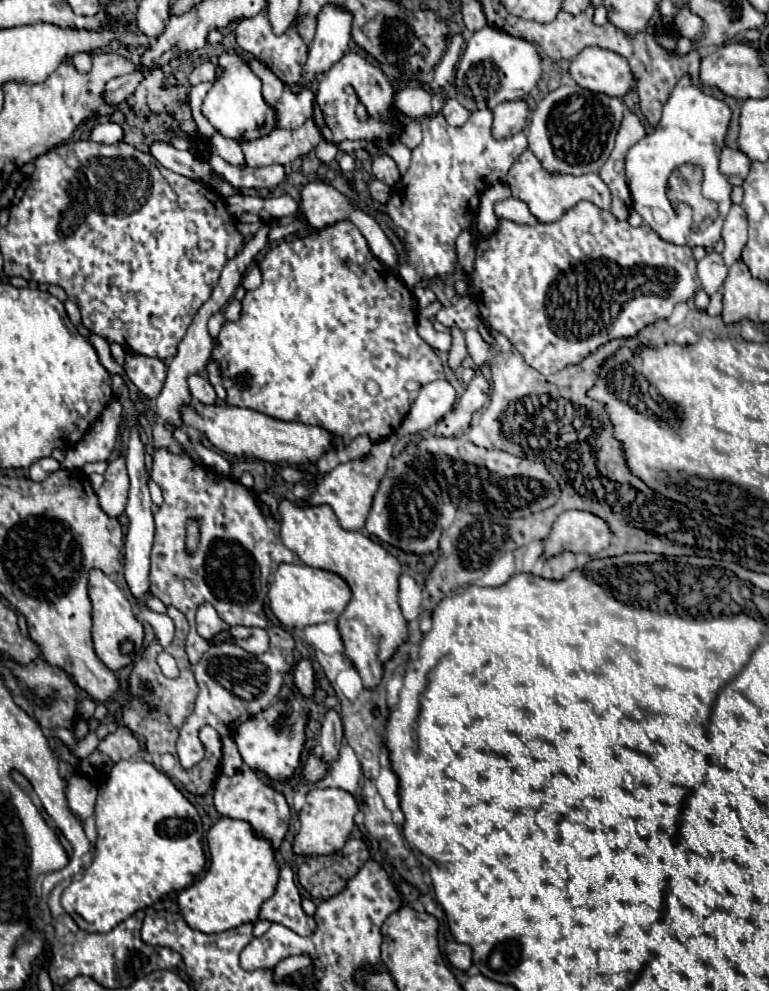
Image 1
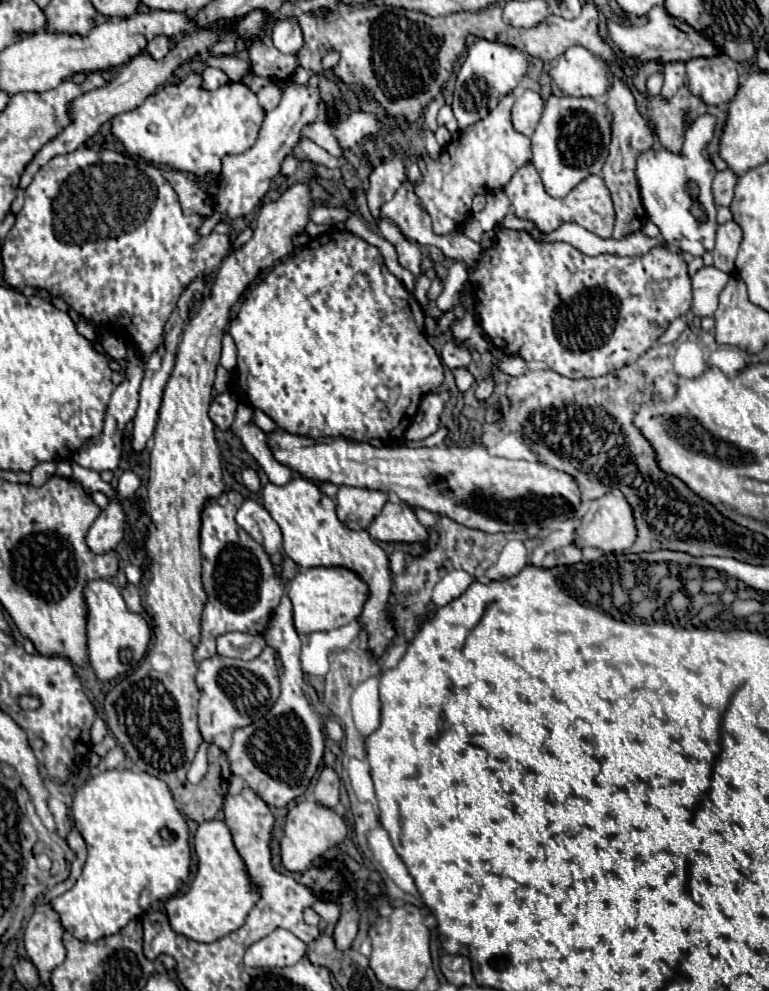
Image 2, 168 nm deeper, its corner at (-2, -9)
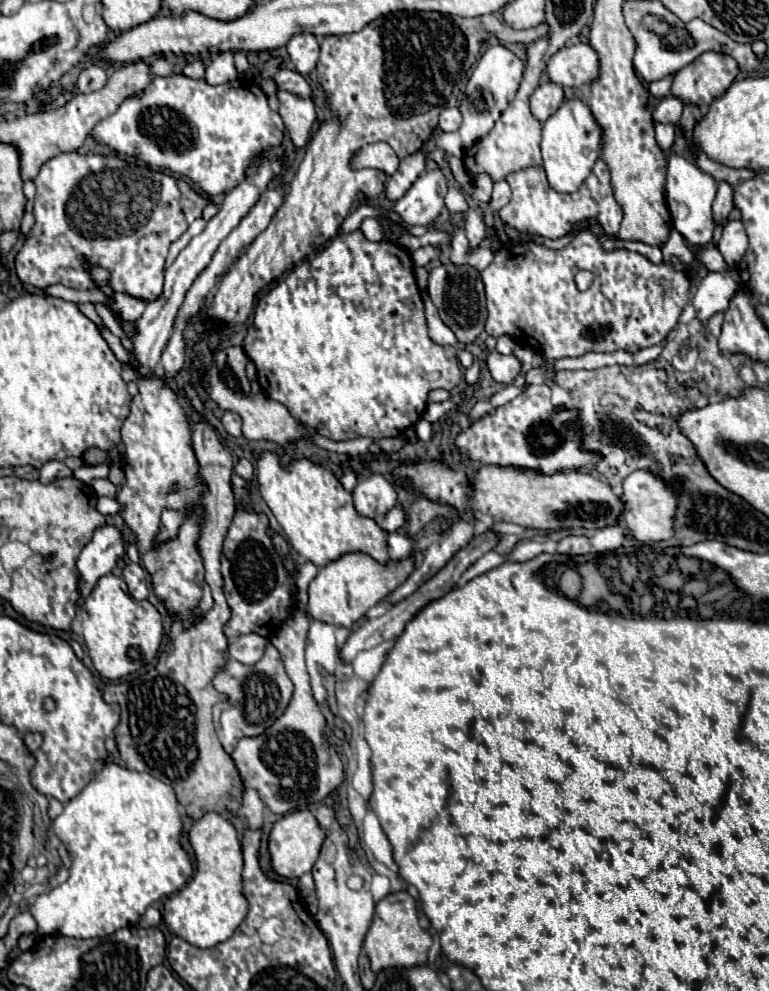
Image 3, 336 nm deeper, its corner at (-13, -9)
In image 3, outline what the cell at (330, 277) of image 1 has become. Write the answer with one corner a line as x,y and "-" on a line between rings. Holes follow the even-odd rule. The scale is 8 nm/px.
353,231
347,235
339,233
337,237
333,237
327,243
327,247
323,247
315,255
309,255
299,267
295,267
287,275
287,279
277,283
277,287
273,287
269,293
261,295
257,301
257,307
255,307
253,325
247,329
243,349
245,349
247,357
257,367
257,381
259,381
263,393
267,397
271,397
273,401
283,403
301,425
305,425
305,427
309,427
309,429
317,431
319,435
333,439
333,441
347,441
347,439
355,439
355,437
371,437
373,441
379,441
383,437
397,437
405,429
413,427
423,417
429,391
433,391
433,389
451,391
461,381
461,371
457,365
455,349
437,345
427,335
425,309
423,309
423,301
421,301
419,289
415,283
411,253
407,249
395,245
393,241
369,241
369,239
365,239
365,235
361,231
-
428,373
439,373
439,377
435,381
430,381

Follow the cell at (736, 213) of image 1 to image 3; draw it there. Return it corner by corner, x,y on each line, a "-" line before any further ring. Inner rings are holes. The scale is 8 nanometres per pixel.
727,221
717,249
721,251
725,263
735,269
747,251
747,233
741,221

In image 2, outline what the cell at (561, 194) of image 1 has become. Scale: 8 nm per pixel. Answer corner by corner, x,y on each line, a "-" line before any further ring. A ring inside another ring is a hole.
528,163
524,167
520,167
516,171
516,175
510,179
510,183
504,187
504,193
508,195
512,207
514,207
514,215
526,221
532,221
542,233
552,233
556,231
562,223
566,221
574,221
578,225
582,225
584,229
588,229
590,233
602,237
602,239
610,239
612,237
612,227
614,227
614,207
612,207
612,199
610,199
610,191
604,185
604,179
598,175
590,175
588,179
580,181
564,199
554,199
550,197
540,181
540,175
536,173
534,165

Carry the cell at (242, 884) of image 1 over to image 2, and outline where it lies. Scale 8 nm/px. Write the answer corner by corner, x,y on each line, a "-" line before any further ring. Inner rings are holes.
212,819
200,823
194,833
194,851
198,859
194,881
186,893
178,893
166,901
166,915
176,933
198,943
214,943
244,925
246,915
258,901
258,893
246,875
244,861
240,859
224,821

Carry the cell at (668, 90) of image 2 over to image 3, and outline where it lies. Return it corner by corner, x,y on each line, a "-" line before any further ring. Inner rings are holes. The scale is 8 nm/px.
667,95
655,107
653,119
661,121
661,123
675,123
677,125
681,119
681,111
683,111
683,101
675,95

